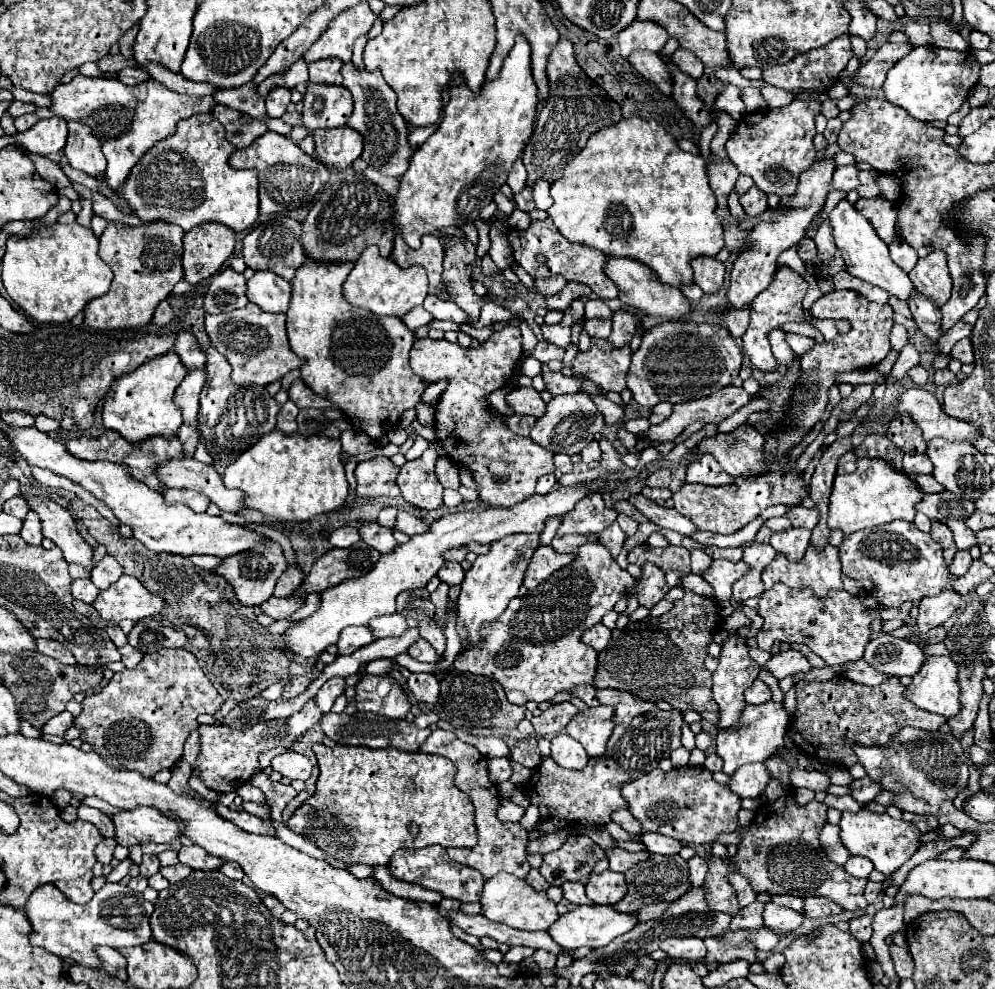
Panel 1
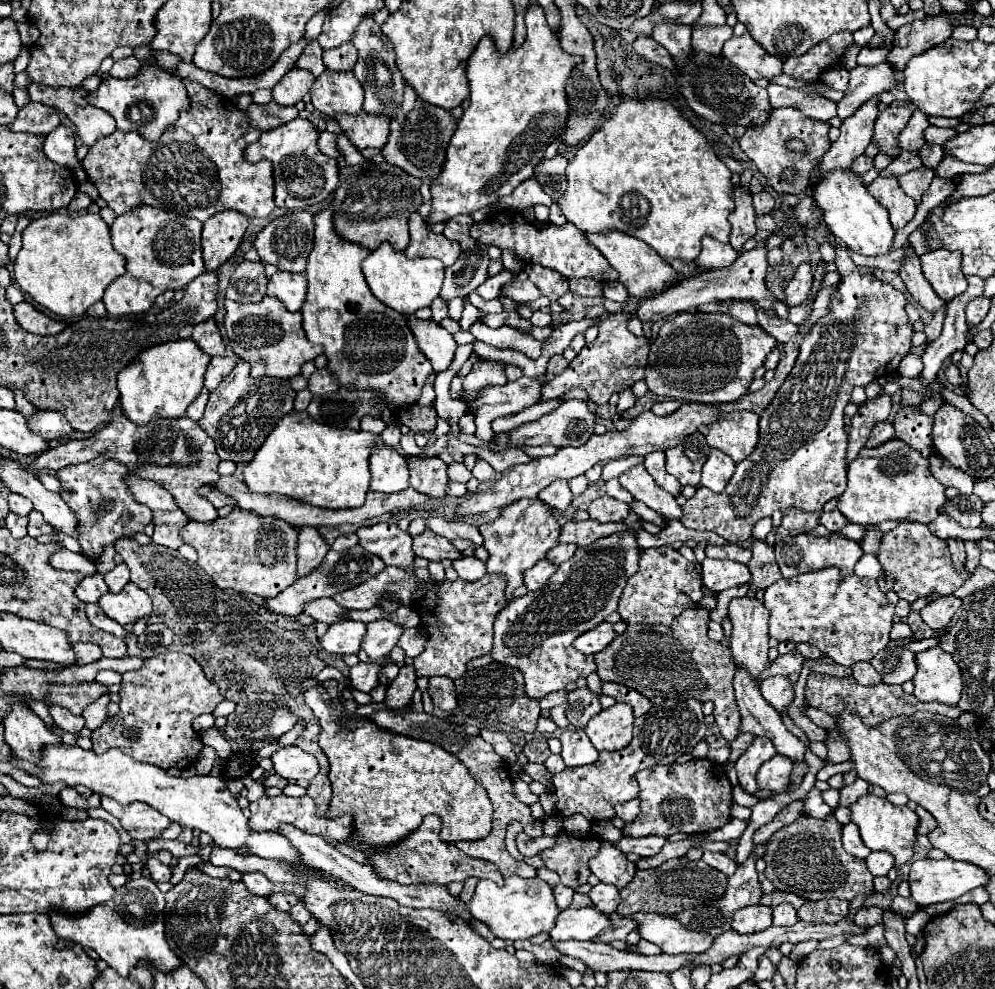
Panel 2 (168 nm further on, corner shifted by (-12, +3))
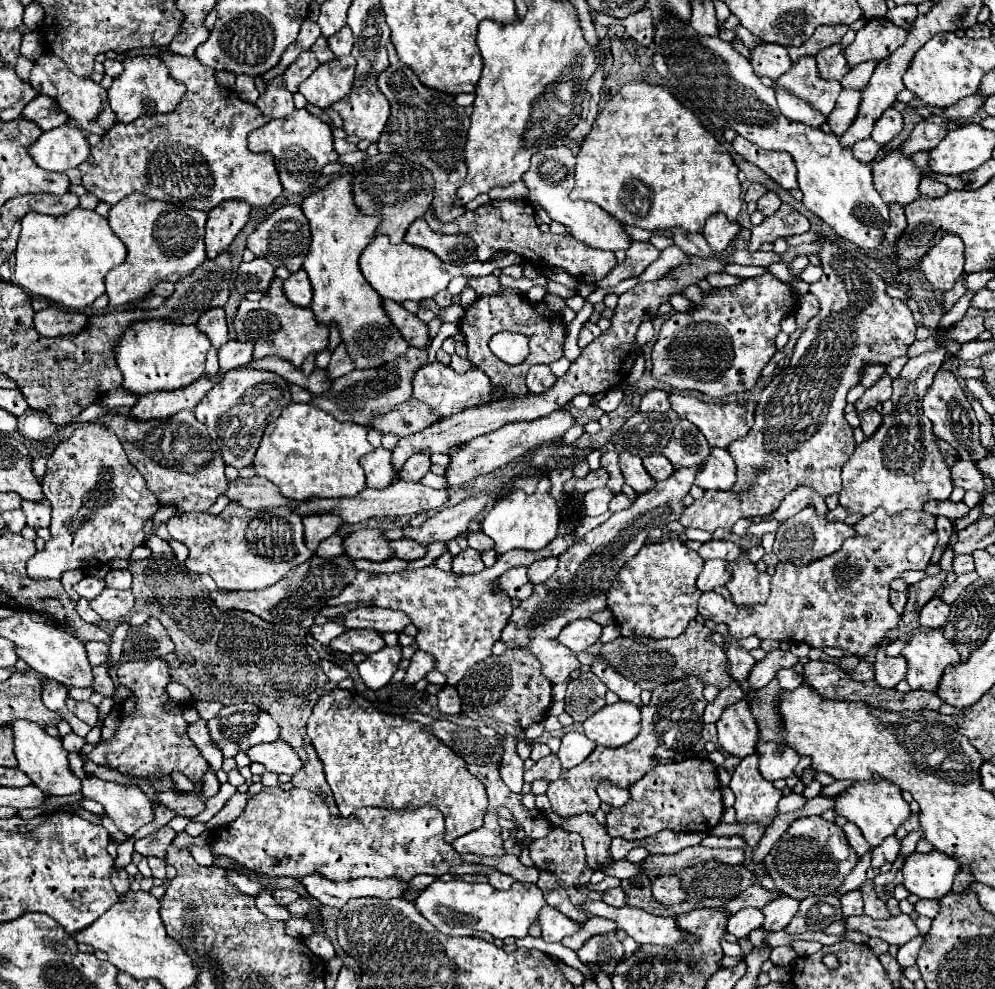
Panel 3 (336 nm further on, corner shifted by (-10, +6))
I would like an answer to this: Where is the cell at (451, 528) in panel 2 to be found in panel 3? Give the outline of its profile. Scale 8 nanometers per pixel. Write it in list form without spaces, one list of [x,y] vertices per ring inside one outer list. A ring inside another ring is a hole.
[[[472,532],[472,534],[468,534],[468,544],[470,544],[470,548],[474,548],[478,552],[494,550],[492,548],[492,538],[488,538],[484,532]]]

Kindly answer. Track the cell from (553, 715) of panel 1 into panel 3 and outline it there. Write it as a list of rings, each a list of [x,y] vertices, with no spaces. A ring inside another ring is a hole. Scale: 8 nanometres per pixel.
[[[584,672],[578,678],[568,682],[566,712],[576,722],[584,722],[594,712],[598,712],[600,708],[606,706],[606,700],[604,700],[606,692],[608,692],[608,688],[596,674]]]

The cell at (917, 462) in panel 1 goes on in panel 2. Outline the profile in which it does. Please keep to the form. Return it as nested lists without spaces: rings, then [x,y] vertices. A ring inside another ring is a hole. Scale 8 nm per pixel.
[[[930,455],[928,457],[930,463],[930,473],[944,485],[944,487],[956,487],[962,495],[970,495],[972,493],[972,477],[958,471],[956,467],[952,467],[946,459],[942,459],[940,455]]]

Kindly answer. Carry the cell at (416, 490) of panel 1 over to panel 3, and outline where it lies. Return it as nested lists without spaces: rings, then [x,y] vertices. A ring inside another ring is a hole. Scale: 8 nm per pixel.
[[[414,454],[406,460],[406,464],[400,472],[400,478],[410,480],[410,482],[418,482],[430,470],[430,466],[432,466],[432,462],[430,462],[428,454]]]

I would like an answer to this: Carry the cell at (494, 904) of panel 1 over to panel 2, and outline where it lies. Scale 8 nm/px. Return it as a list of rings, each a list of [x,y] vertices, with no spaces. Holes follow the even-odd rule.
[[[506,877],[504,887],[498,887],[494,881],[478,881],[474,897],[470,903],[466,903],[468,911],[472,913],[474,919],[486,923],[492,933],[498,939],[530,939],[536,933],[550,931],[554,929],[554,923],[560,915],[560,909],[554,901],[554,893],[548,887],[546,881],[534,877],[534,879],[524,879],[524,877]]]

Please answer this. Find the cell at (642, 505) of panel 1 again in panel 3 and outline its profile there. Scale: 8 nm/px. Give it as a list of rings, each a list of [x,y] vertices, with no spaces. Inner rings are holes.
[[[628,450],[620,452],[620,470],[626,478],[626,484],[630,484],[636,490],[636,494],[644,494],[654,486],[654,480],[648,476],[646,468],[642,466],[642,458],[630,454]]]

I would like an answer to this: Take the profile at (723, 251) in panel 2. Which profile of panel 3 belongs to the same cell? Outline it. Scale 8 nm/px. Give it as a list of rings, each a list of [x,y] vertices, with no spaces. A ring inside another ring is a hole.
[[[718,212],[716,216],[710,216],[706,220],[704,238],[708,240],[708,246],[714,252],[722,252],[736,238],[738,230],[740,230],[740,224],[738,222],[730,222],[722,212]]]

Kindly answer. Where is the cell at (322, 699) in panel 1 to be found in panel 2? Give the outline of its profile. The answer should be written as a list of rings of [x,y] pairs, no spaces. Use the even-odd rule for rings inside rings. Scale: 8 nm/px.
[[[372,663],[354,665],[348,675],[350,689],[358,689],[358,691],[368,693],[372,687],[378,685],[378,671],[380,671],[380,665],[372,665]]]

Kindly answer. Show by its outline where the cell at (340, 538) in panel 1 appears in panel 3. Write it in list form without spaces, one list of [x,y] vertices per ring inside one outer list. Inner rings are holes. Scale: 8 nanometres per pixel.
[[[336,534],[322,540],[318,544],[318,550],[316,550],[316,556],[320,556],[320,558],[334,558],[334,556],[340,556],[340,554],[342,554],[342,538],[336,536]]]

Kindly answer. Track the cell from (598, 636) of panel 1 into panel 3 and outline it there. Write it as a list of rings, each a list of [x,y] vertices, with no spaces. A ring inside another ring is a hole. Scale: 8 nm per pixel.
[[[574,620],[562,628],[558,640],[572,652],[582,652],[600,640],[602,626],[592,620]]]

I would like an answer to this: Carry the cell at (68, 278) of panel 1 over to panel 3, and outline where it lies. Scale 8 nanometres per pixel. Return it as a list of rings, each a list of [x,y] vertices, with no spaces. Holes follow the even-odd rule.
[[[74,208],[72,212],[64,216],[48,216],[30,212],[22,218],[22,232],[18,238],[16,248],[16,266],[14,266],[14,282],[22,286],[30,294],[44,296],[48,300],[54,300],[56,304],[68,308],[68,310],[82,310],[90,306],[98,296],[102,296],[104,290],[104,276],[110,268],[122,264],[126,260],[126,246],[122,240],[112,232],[108,226],[108,220],[102,218],[94,210]]]

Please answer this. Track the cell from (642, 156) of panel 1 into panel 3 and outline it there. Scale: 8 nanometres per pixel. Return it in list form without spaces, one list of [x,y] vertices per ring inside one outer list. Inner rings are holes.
[[[636,82],[622,86],[622,90],[606,102],[592,132],[582,142],[576,156],[576,186],[572,198],[590,200],[616,216],[616,220],[650,232],[674,226],[686,232],[700,232],[706,218],[716,212],[724,212],[728,220],[736,220],[742,208],[740,192],[738,166],[714,134],[702,126],[694,112],[684,108],[668,88]]]

